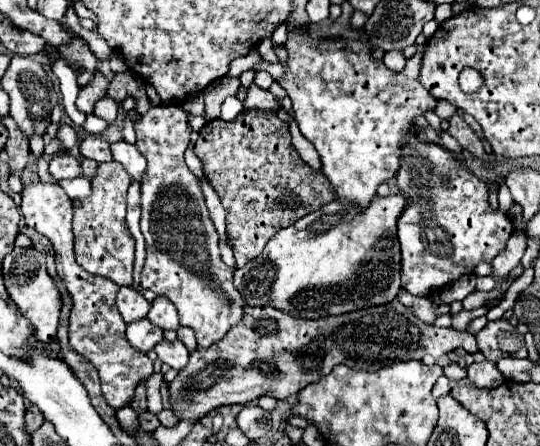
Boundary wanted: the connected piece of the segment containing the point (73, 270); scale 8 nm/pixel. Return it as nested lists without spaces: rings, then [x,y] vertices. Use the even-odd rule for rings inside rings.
[[[29,181],[21,191],[21,213],[27,225],[35,229],[37,233],[49,237],[53,245],[57,273],[65,281],[73,297],[73,309],[69,319],[69,345],[97,367],[101,377],[103,397],[117,411],[125,403],[131,401],[133,389],[137,387],[137,383],[147,379],[153,373],[153,361],[145,353],[133,351],[133,347],[129,347],[129,343],[125,341],[127,325],[121,319],[121,315],[117,315],[117,305],[115,305],[119,285],[105,277],[89,275],[75,261],[73,233],[71,233],[73,205],[71,205],[71,199],[65,195],[65,191],[61,191],[59,183]]]

